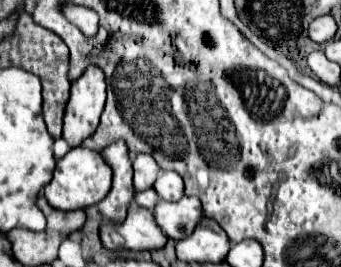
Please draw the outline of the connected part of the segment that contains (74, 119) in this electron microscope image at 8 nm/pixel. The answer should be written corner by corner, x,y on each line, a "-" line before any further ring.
87,66
81,78
71,84
71,98
65,108
63,138
75,148
91,136
105,106
105,74
99,66

